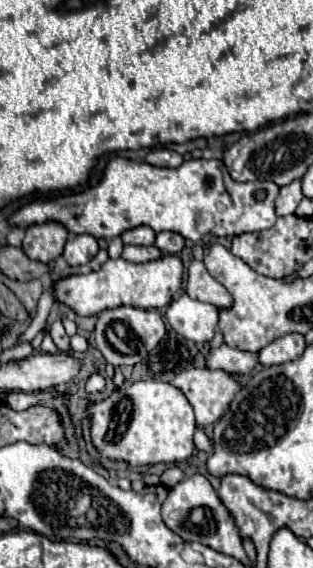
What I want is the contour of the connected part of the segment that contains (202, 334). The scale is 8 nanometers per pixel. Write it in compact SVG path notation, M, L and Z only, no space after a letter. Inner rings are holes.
M184 293L170 301L166 309L166 321L178 335L194 343L208 343L216 333L214 327L218 323L218 309L210 303L194 301Z

